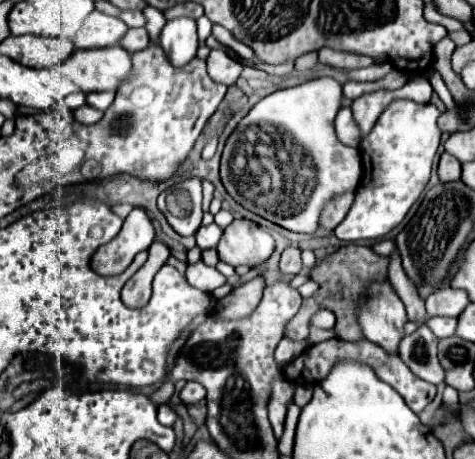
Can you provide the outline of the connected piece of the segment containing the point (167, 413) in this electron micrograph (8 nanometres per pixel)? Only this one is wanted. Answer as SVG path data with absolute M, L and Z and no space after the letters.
M159 405L159 415L157 415L157 419L159 419L159 423L161 425L167 425L167 427L171 427L175 421L177 421L177 413L175 413L175 409L171 407L171 405Z

